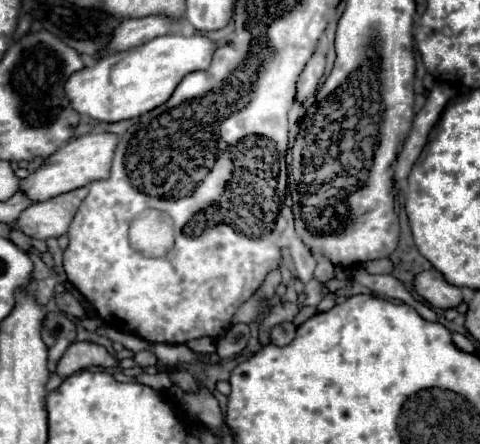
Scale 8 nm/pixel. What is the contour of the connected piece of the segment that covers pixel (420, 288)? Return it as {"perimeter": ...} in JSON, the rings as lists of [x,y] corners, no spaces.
{"perimeter":[[[427,270],[427,272],[417,274],[413,280],[413,288],[433,308],[441,308],[441,310],[455,308],[463,300],[461,290],[453,284],[447,284],[443,274],[437,270]]]}

